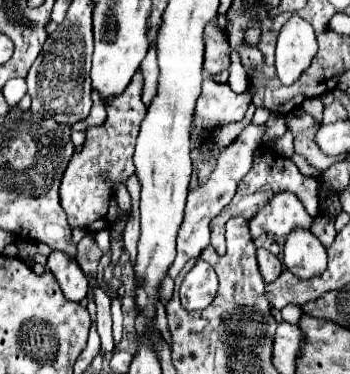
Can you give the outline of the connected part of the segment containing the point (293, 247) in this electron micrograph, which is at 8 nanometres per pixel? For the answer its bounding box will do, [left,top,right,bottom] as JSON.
[283,229,327,279]

